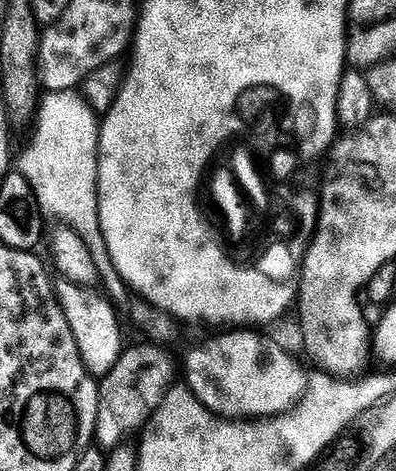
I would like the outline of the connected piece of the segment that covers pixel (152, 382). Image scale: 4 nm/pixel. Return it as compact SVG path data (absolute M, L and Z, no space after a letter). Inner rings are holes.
M157 343L126 348L115 367L106 377L100 378L99 411L97 412L97 432L95 441L102 450L110 451L129 437L132 429L140 430L146 424L145 409L155 411L165 402L165 353Z

